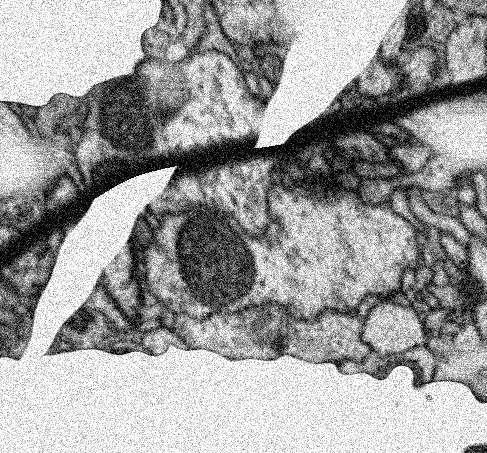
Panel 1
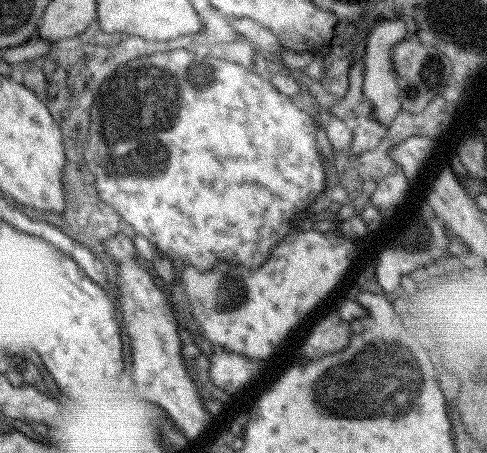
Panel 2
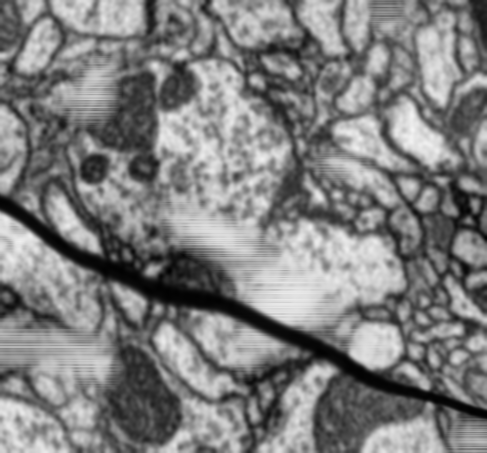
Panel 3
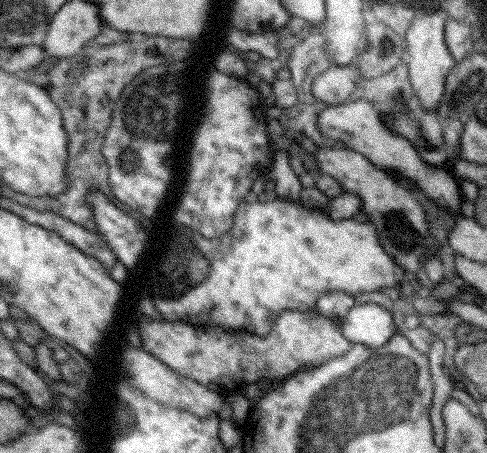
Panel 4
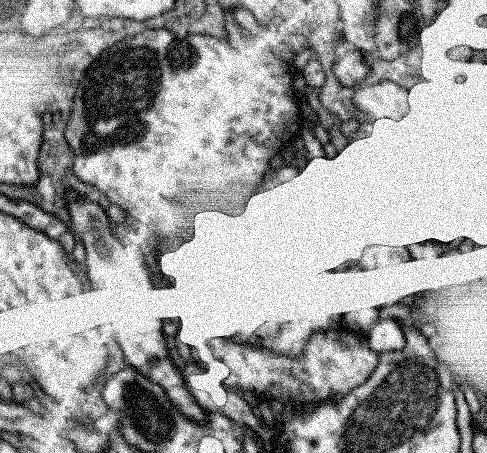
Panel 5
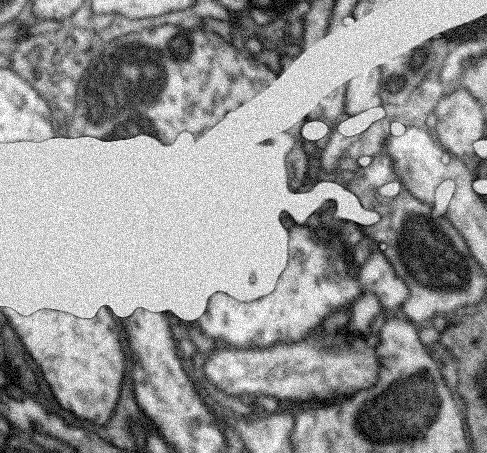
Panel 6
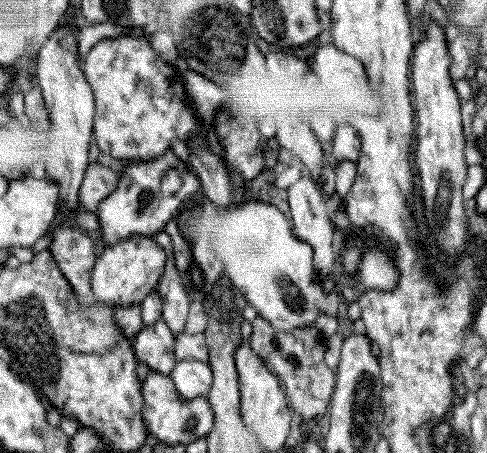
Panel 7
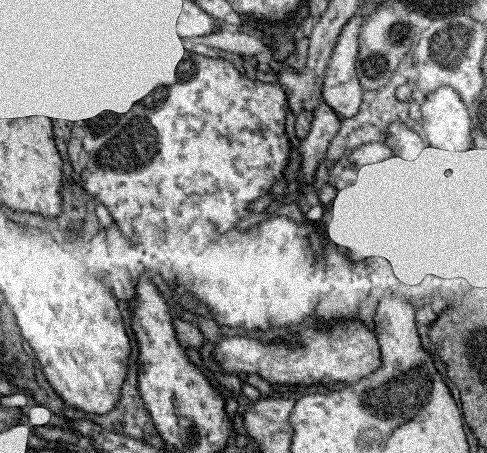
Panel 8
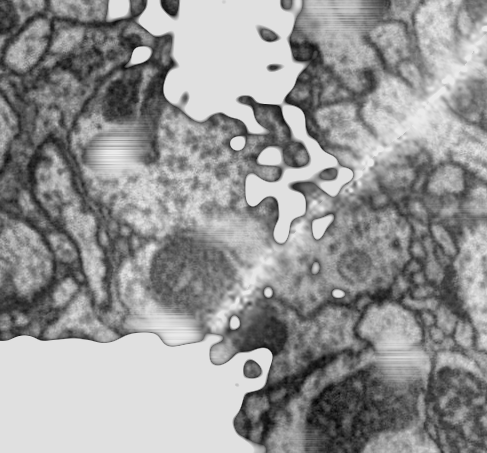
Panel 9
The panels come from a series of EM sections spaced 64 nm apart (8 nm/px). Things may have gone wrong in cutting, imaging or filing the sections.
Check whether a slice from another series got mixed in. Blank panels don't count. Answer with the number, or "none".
7

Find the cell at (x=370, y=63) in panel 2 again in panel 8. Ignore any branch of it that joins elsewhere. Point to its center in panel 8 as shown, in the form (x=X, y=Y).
(x=342, y=92)

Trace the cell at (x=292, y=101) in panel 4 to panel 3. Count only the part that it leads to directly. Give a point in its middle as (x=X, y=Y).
(x=304, y=102)

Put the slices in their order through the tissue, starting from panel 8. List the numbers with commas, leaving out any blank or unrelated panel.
8, 6, 2, 5, 4, 3, 1, 9

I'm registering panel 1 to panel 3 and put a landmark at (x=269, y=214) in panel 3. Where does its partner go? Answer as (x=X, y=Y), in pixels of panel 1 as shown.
(x=268, y=179)

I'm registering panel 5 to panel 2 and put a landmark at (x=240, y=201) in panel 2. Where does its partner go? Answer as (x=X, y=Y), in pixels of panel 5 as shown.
(x=220, y=138)

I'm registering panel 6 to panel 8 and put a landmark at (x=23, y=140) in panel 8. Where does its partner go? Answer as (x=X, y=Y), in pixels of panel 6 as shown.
(x=24, y=129)

